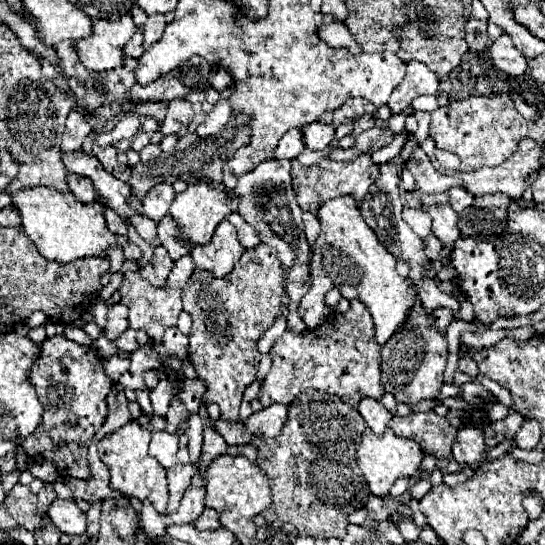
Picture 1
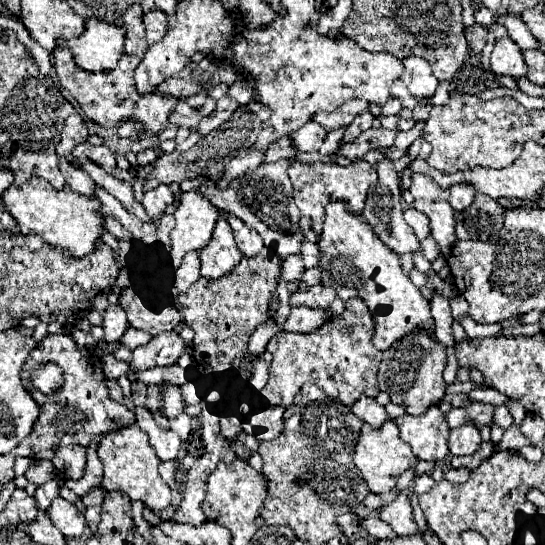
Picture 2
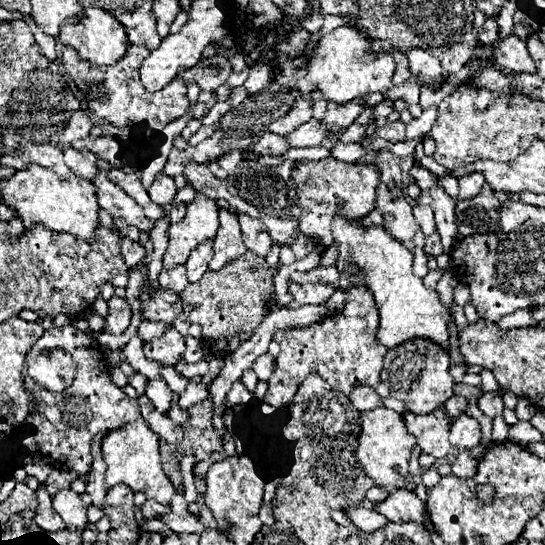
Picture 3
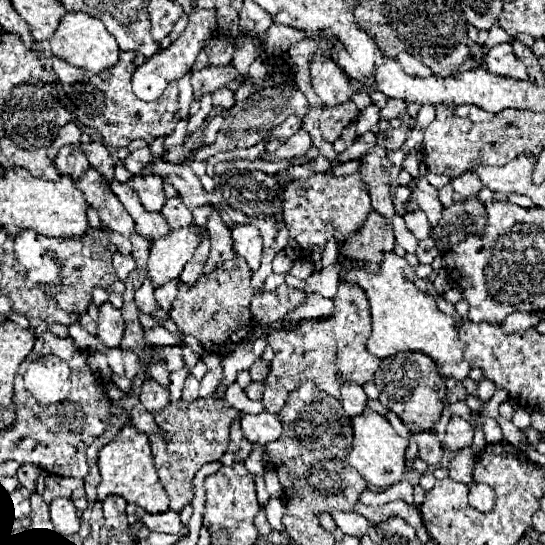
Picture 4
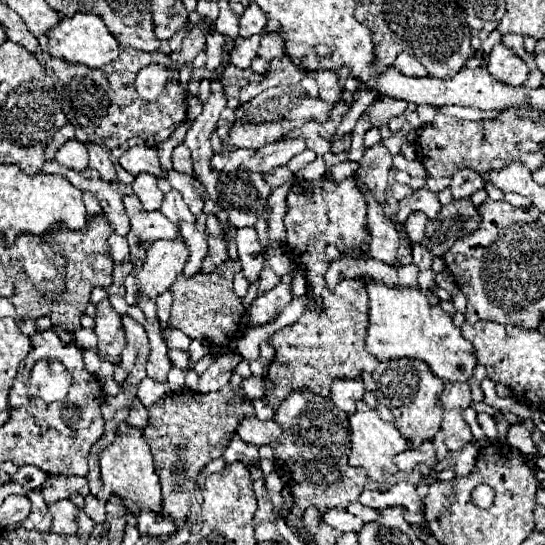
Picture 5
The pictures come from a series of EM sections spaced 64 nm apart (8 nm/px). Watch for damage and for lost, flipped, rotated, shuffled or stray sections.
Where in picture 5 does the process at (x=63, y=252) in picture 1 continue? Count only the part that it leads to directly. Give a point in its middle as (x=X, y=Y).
(x=14, y=203)

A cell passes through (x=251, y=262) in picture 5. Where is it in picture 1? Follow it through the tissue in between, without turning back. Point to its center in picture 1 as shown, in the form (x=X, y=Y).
(x=249, y=238)

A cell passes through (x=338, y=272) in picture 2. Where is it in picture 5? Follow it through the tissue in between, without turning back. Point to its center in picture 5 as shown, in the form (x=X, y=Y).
(x=403, y=323)

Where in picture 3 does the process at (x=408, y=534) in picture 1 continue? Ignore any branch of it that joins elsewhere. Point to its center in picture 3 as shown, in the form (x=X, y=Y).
(x=404, y=506)

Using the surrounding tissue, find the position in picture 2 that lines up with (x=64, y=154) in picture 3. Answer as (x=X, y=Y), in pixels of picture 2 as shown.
(x=57, y=162)

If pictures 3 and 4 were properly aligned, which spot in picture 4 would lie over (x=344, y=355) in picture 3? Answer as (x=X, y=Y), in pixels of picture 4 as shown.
(x=338, y=361)

